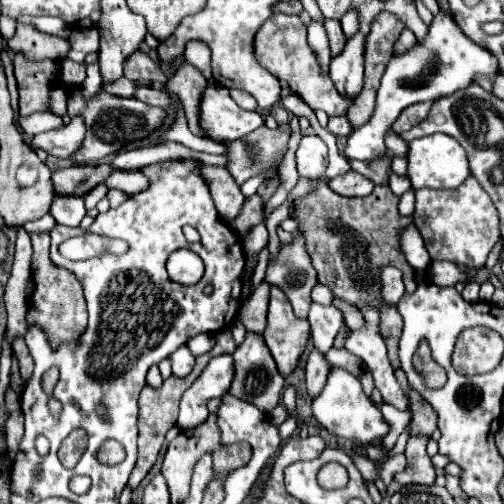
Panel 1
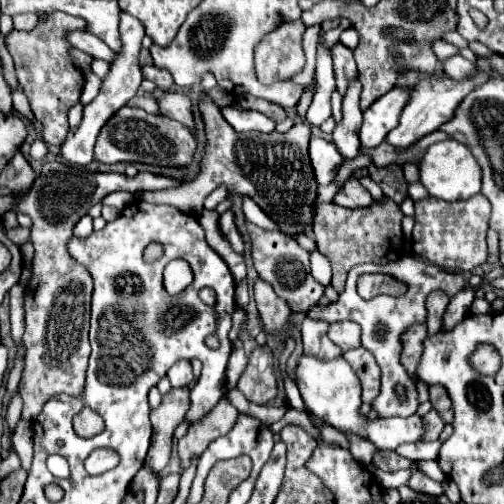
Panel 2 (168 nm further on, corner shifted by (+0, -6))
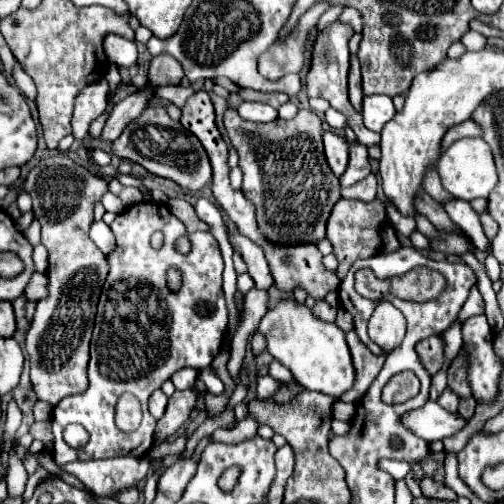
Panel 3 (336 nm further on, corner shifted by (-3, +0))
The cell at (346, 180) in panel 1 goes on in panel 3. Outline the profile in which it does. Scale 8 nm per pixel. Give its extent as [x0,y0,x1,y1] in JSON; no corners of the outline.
[342,174,376,202]

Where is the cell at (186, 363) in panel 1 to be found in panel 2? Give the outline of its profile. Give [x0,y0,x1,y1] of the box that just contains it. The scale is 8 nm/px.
[167,360,193,388]

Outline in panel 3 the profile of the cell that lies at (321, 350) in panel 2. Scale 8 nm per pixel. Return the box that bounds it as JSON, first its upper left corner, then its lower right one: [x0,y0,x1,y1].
[312,300,336,322]

